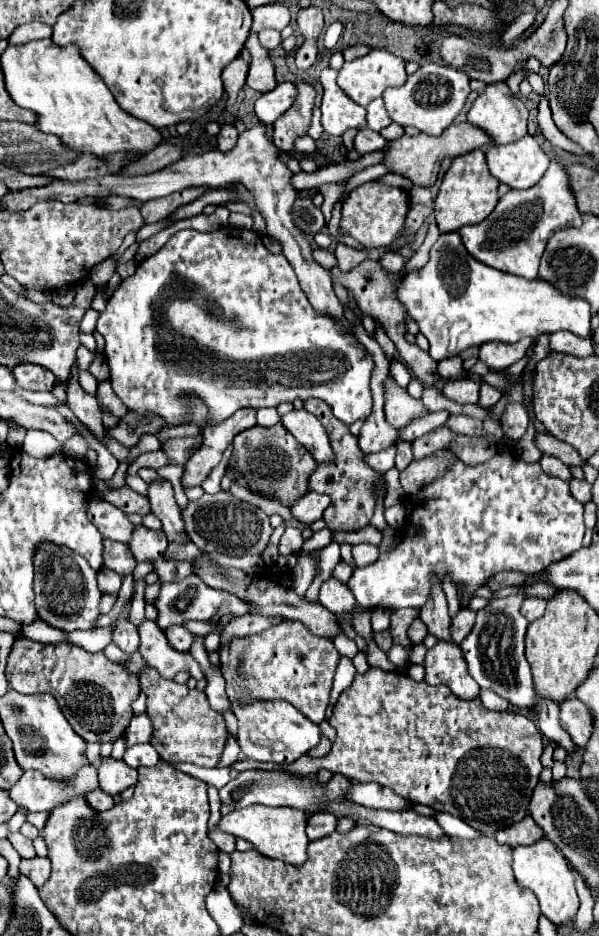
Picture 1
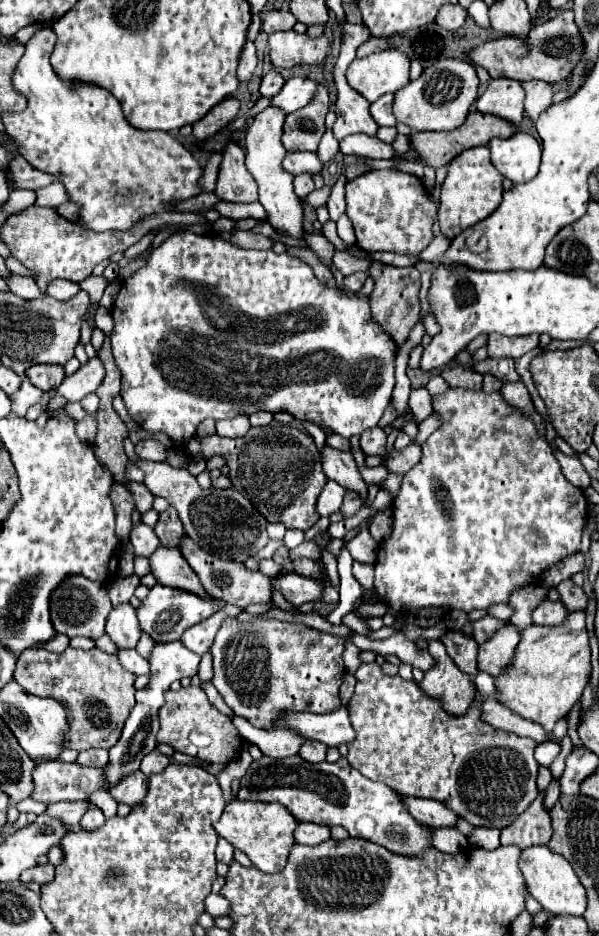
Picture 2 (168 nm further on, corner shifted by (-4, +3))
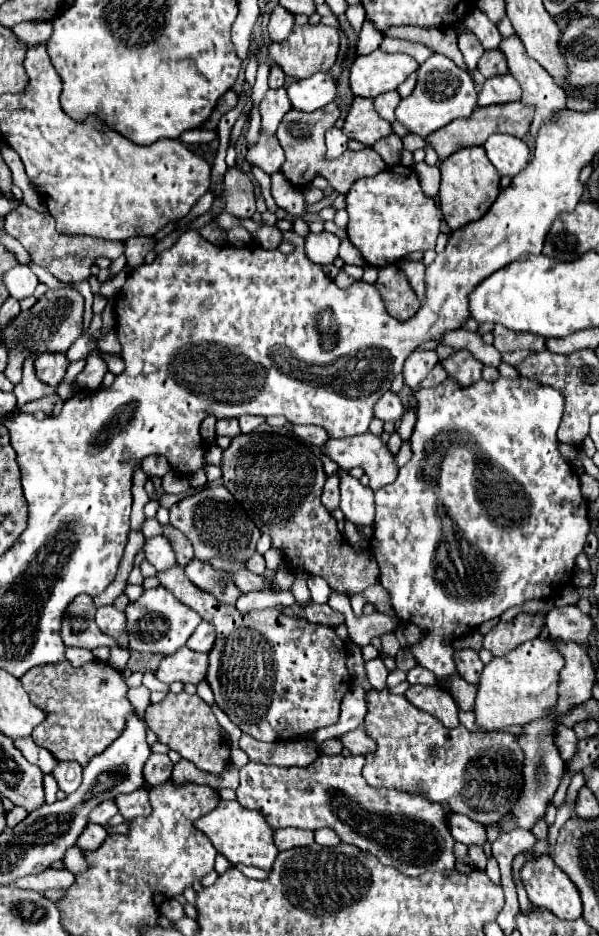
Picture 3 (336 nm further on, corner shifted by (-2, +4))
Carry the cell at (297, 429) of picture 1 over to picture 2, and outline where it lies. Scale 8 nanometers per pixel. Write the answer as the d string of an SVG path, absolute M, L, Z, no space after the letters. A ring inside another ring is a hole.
M325 444L321 448L321 462L323 462L323 472L329 480L335 480L343 488L357 490L363 498L367 496L367 486L357 470L357 464L351 452L341 452Z

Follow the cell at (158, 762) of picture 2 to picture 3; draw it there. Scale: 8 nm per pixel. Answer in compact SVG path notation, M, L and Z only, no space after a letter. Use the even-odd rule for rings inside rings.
M151 753L149 761L145 763L145 781L155 787L155 785L161 785L165 783L169 777L171 777L171 769L173 769L173 763L167 755L161 755L161 753Z

